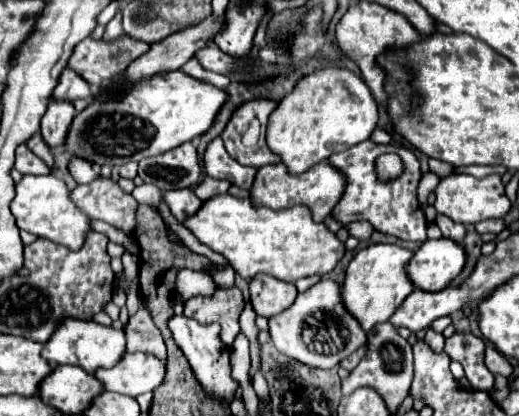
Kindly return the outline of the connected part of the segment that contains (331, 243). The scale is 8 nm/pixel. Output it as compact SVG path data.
M216 194L202 202L202 206L180 222L198 242L222 254L228 266L244 280L256 274L270 274L284 282L296 282L312 274L328 274L344 256L344 244L324 224L316 224L306 206L286 210L254 208L248 198L234 198L230 194Z

